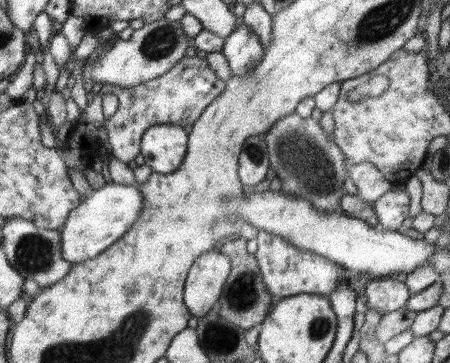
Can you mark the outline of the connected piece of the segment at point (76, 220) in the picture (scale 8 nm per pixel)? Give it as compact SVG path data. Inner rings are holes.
M107 184L101 189L92 190L85 201L69 212L61 232L62 256L75 265L86 259L93 259L119 239L141 215L143 194L136 185Z

